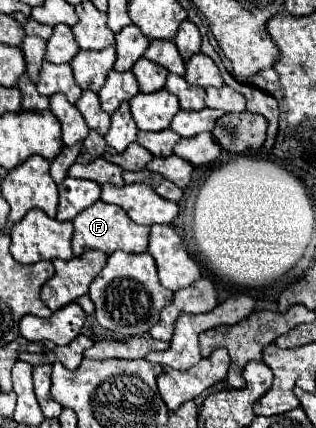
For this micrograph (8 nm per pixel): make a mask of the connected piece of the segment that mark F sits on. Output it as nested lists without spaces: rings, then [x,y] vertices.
[[[97,201],[91,207],[87,207],[85,211],[81,211],[75,219],[75,233],[73,233],[73,255],[81,255],[89,249],[99,249],[107,255],[111,255],[113,251],[121,249],[127,253],[143,253],[147,251],[147,239],[149,239],[149,227],[137,225],[129,219],[129,215],[125,215],[119,207]]]

